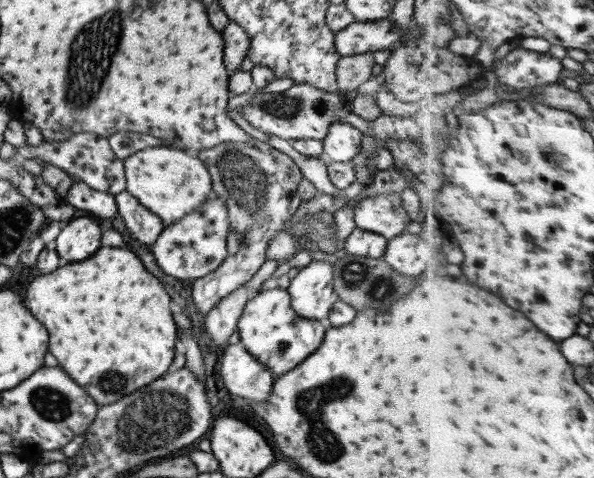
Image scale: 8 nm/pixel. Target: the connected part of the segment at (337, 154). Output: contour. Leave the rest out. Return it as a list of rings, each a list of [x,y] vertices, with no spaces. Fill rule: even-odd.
[[[337,120],[329,125],[326,136],[321,140],[322,142],[322,156],[331,162],[344,162],[352,159],[357,152],[360,151],[360,139],[362,135],[355,127],[349,123],[340,123]]]

